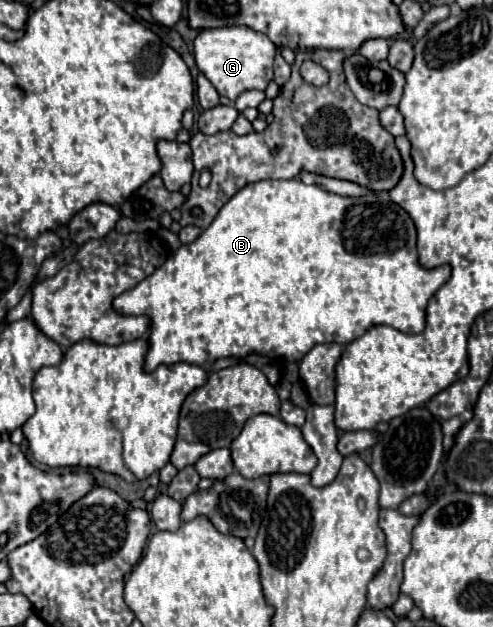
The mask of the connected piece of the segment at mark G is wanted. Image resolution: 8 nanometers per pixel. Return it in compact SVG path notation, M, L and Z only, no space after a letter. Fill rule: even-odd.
M217 27L201 29L195 37L195 63L199 71L213 83L219 95L235 101L243 91L265 89L273 79L273 59L277 55L275 45L265 33L249 27Z

